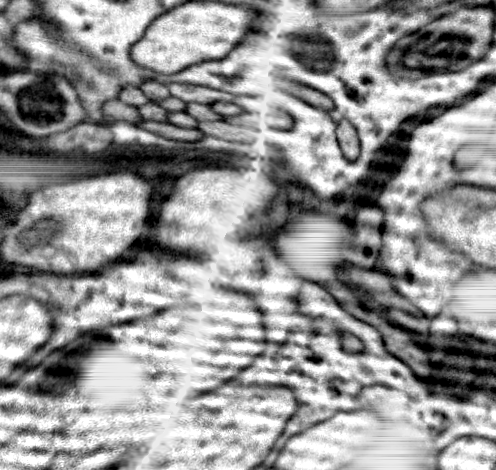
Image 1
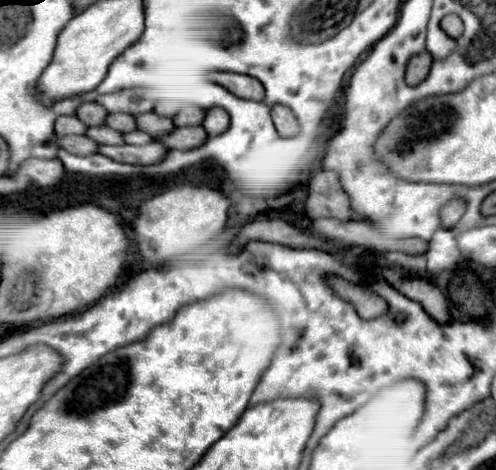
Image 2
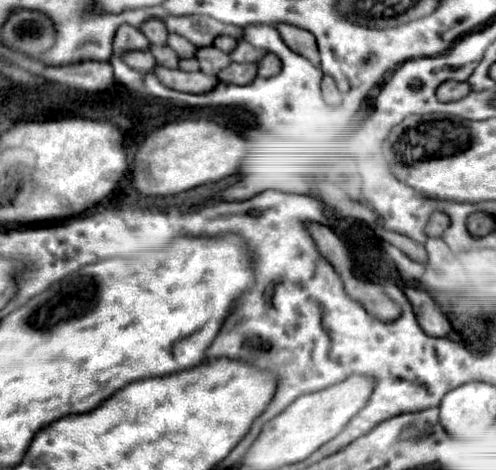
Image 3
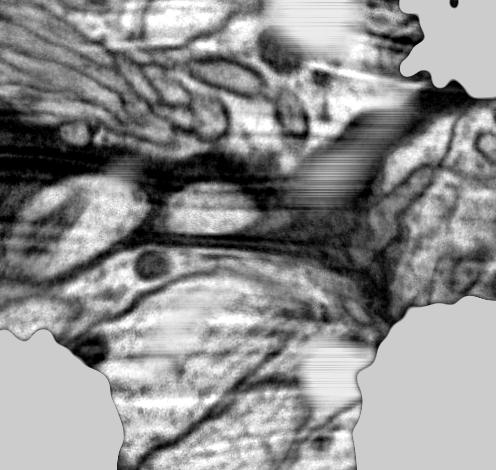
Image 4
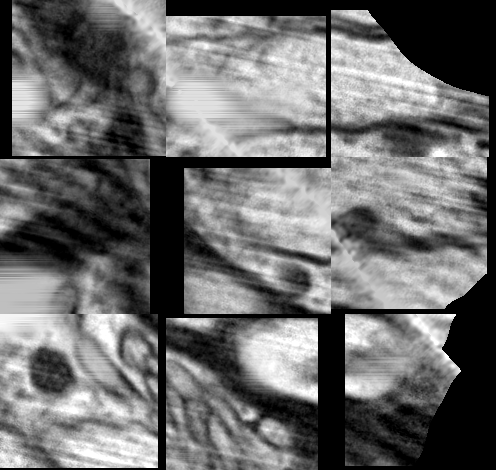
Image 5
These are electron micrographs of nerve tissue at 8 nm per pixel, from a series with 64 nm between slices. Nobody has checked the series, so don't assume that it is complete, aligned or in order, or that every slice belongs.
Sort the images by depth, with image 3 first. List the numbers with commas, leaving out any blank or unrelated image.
3, 2, 1, 5, 4

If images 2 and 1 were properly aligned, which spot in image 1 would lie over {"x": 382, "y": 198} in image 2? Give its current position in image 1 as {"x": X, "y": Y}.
{"x": 400, "y": 260}

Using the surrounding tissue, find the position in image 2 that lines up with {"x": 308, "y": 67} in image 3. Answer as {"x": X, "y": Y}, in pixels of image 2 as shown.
{"x": 257, "y": 110}

